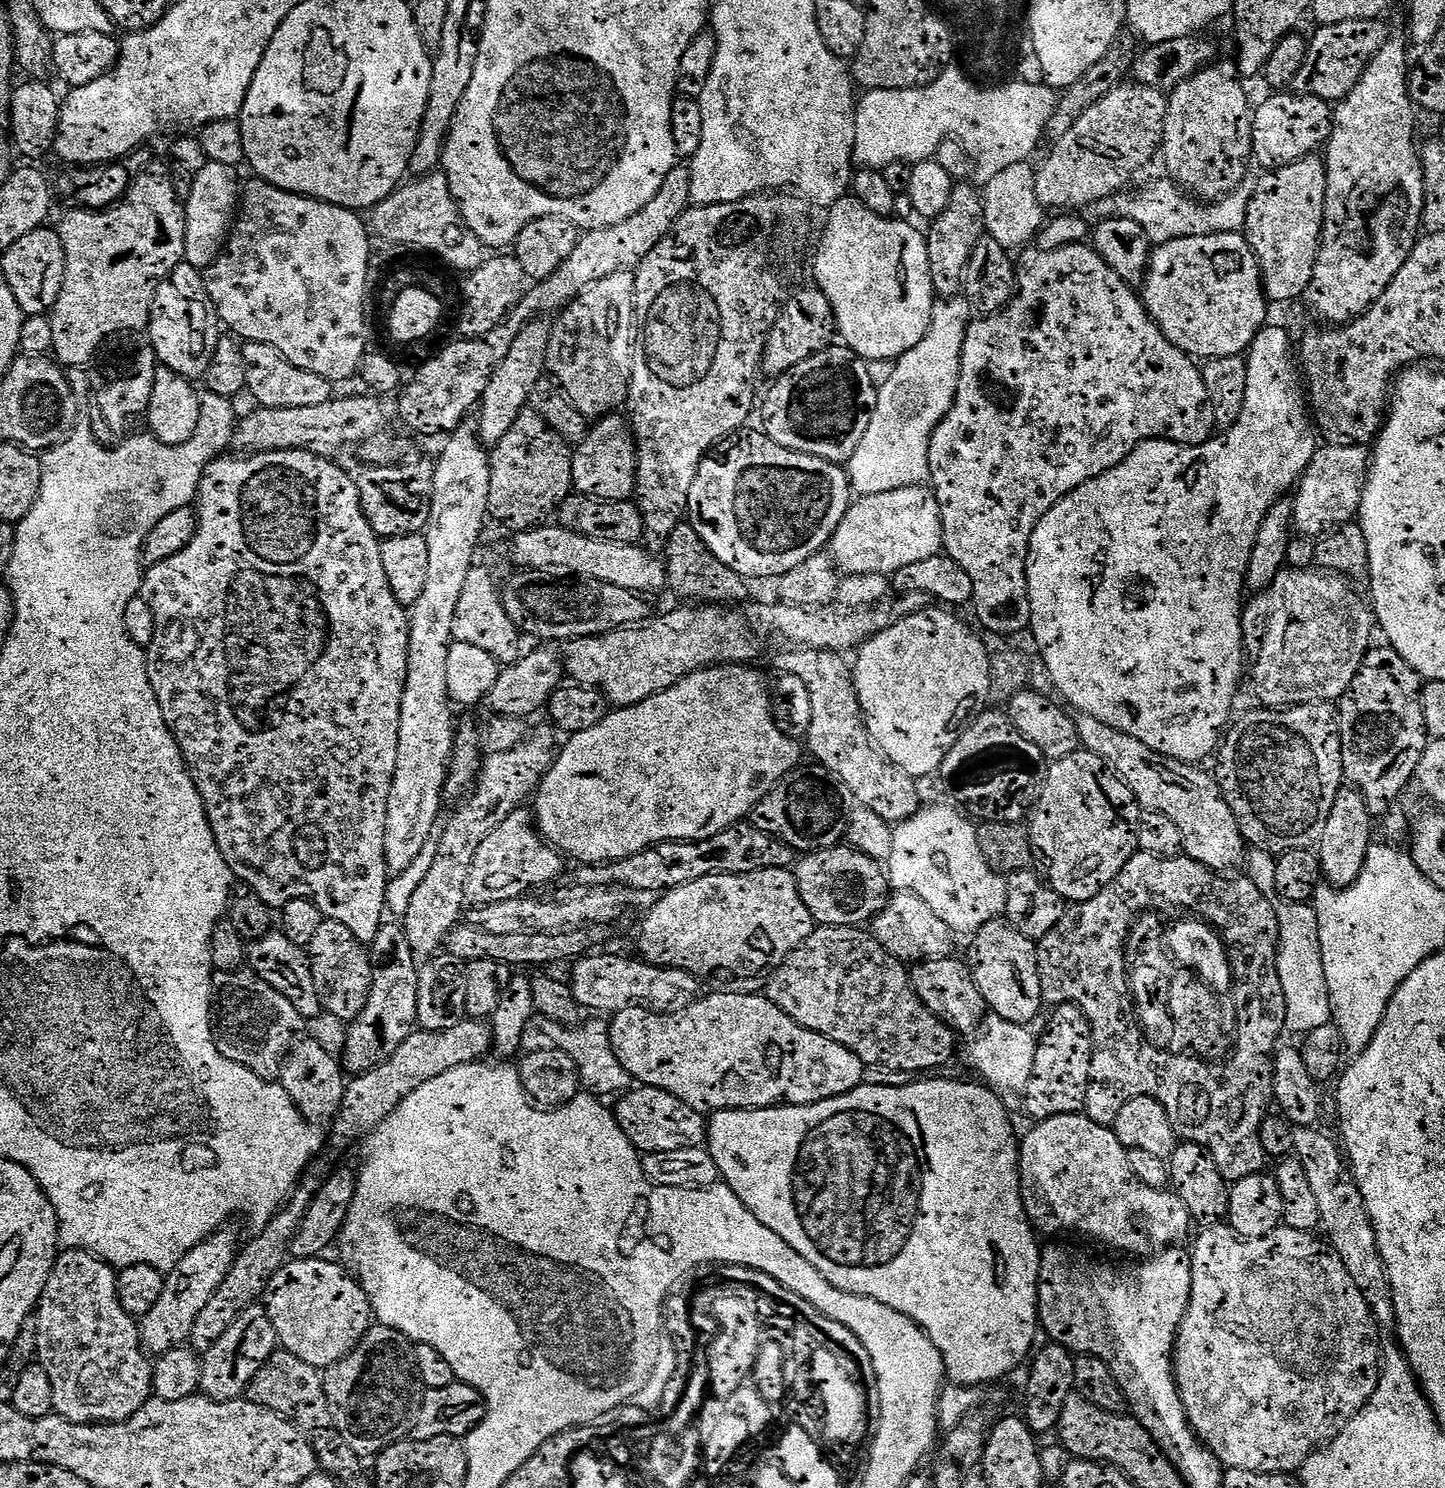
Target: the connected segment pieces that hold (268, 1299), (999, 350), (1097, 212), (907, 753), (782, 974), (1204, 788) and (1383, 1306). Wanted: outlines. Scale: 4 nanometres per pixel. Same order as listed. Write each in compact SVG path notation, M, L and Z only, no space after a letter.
M289 1259L287 1264L283 1264L276 1271L274 1278L268 1283L268 1291L262 1297L262 1304L267 1309L270 1322L274 1324L274 1330L277 1331L279 1347L319 1370L327 1370L349 1356L360 1345L360 1339L374 1323L372 1303L368 1300L364 1287L358 1283L355 1275L346 1271L343 1263L335 1264L328 1259Z
M1082 243L1071 244L1062 250L1039 252L1032 246L1021 251L1019 256L1015 265L1015 295L997 314L973 319L968 325L962 346L956 397L952 409L930 438L928 455L928 480L941 510L943 551L951 560L958 562L958 566L962 566L966 574L970 574L970 582L974 582L972 604L974 609L976 608L976 616L980 619L981 626L996 636L1016 636L1032 623L1026 578L1028 543L1037 522L1057 502L1078 490L1078 486L1106 474L1106 470L1121 464L1142 442L1169 440L1175 444L1204 444L1213 439L1216 428L1214 406L1210 406L1210 394L1206 394L1204 373L1198 367L1197 361L1175 348L1160 333L1160 327L1148 315L1137 289L1118 278L1118 274L1110 270L1108 263L1098 255L1095 248Z
M1167 177L1154 181L1144 187L1137 195L1119 192L1107 195L1095 202L1087 203L1077 209L1076 215L1086 222L1090 228L1096 227L1102 221L1112 220L1113 217L1126 217L1142 226L1146 236L1154 246L1159 246L1178 238L1212 236L1214 233L1240 232L1245 224L1249 202L1252 198L1252 188L1243 184L1229 196L1220 201L1199 202L1183 194L1183 191Z
M929 606L920 612L911 612L908 616L900 616L897 619L897 624L896 621L889 623L888 627L883 628L877 636L871 636L866 643L860 645L858 649L860 657L857 658L856 664L854 660L852 677L856 683L856 693L860 699L860 709L864 715L864 725L868 728L868 735L871 736L873 744L879 748L888 763L893 764L895 768L901 768L907 776L913 778L921 778L920 776L935 777L940 771L946 754L950 754L950 750L958 742L961 732L968 727L973 717L989 703L992 656L990 651L988 652L987 646L972 633L971 626L963 624L955 615L959 616L955 611L945 610L940 606Z
M827 926L817 927L810 934L810 938L806 938L806 942L802 942L793 950L788 957L778 965L771 969L770 975L767 977L768 989L766 995L770 1002L774 1002L774 1006L778 1006L778 1010L785 1012L794 1022L798 1022L798 1026L802 1026L811 1032L822 1034L826 1038L830 1038L834 1042L838 1042L842 1046L846 1046L846 1050L850 1050L854 1054L858 1054L858 1058L865 1066L886 1066L890 1070L902 1070L903 1072L915 1072L917 1074L928 1074L931 1068L940 1068L952 1055L957 1055L958 1044L956 1048L957 1033L953 1031L949 1025L944 1024L941 1020L931 1012L928 1007L917 998L912 989L912 981L910 979L909 969L904 961L894 958L886 949L881 946L872 935L871 931L861 930L859 927L854 928L830 928Z
M1085 712L1079 713L1075 722L1083 751L1098 754L1098 758L1102 758L1134 793L1141 809L1166 814L1166 818L1178 822L1184 839L1183 855L1217 874L1231 873L1231 868L1245 863L1246 841L1220 793L1215 775L1208 773L1207 776L1200 766L1168 760L1150 750L1150 746L1138 742L1138 738L1130 738L1130 734L1122 734L1122 730L1114 730L1114 726L1106 726Z
M1293 1127L1291 1131L1292 1148L1296 1151L1293 1153L1295 1159L1302 1162L1302 1170L1306 1170L1308 1181L1318 1201L1320 1228L1328 1231L1327 1243L1342 1262L1342 1266L1346 1266L1346 1274L1354 1278L1354 1286L1362 1290L1362 1298L1366 1298L1366 1306L1370 1306L1376 1323L1384 1330L1395 1329L1396 1311L1388 1271L1382 1262L1372 1219L1341 1145L1335 1139L1332 1141L1326 1133L1316 1132L1320 1130L1315 1127Z

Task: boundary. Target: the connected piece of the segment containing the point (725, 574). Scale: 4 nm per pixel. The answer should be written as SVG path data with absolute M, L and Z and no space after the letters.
M682 522L674 528L664 544L666 548L666 567L668 569L668 588L676 591L684 602L699 602L704 606L736 606L748 596L749 585L730 566L726 566L702 542L692 524Z

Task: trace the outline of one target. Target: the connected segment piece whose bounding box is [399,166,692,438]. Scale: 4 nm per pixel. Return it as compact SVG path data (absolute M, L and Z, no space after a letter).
M677 166L670 170L658 195L645 208L638 210L634 218L626 218L626 222L618 222L618 226L610 226L606 230L584 232L574 246L574 254L570 254L570 258L566 258L566 262L562 262L550 278L529 287L503 324L490 330L490 334L481 340L456 338L453 344L446 345L437 356L429 358L428 364L421 366L420 380L399 393L401 422L420 436L444 438L455 432L457 426L469 419L468 411L479 405L486 386L490 386L490 378L494 378L498 366L502 366L506 354L510 354L514 338L518 338L529 322L548 314L544 312L559 313L573 304L585 290L602 282L602 278L635 269L648 257L650 250L658 246L658 242L668 237L681 214L688 211L691 199L690 171L687 167Z

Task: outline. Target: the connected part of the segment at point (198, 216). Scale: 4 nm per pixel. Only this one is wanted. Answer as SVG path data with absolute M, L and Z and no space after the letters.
M207 161L195 171L192 194L185 201L186 242L184 261L195 268L209 268L223 252L240 201L237 167Z

